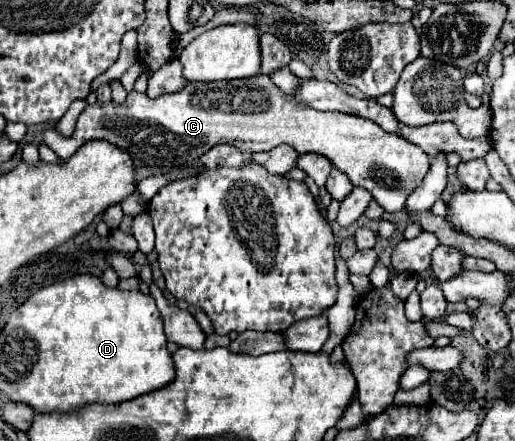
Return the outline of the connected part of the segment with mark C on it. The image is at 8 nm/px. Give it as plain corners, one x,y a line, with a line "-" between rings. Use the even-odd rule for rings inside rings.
266,74
240,80
190,82
184,90
162,94
156,100
140,92
130,92
124,104
94,102
80,114
72,138
64,138
56,130
46,130
44,138
46,146
50,146
62,160
70,158
88,140
106,138
142,160
146,166
156,168
192,166
216,144
238,146
244,154
288,144
298,150
298,154
314,152
328,158
334,168
348,174
354,186
370,190
374,200
386,212
404,210
406,198
422,184
430,168
426,152
420,146
406,142
400,134
384,132
366,118
342,112
318,112
300,106
292,96
274,86

